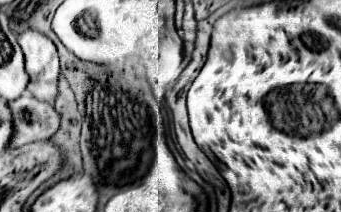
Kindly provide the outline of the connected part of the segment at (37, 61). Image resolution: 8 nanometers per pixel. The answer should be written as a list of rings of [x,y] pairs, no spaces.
[[[25,29],[17,35],[17,43],[25,55],[25,67],[31,77],[29,93],[41,101],[55,103],[57,95],[57,77],[59,77],[59,59],[57,49],[49,37],[41,31]]]

